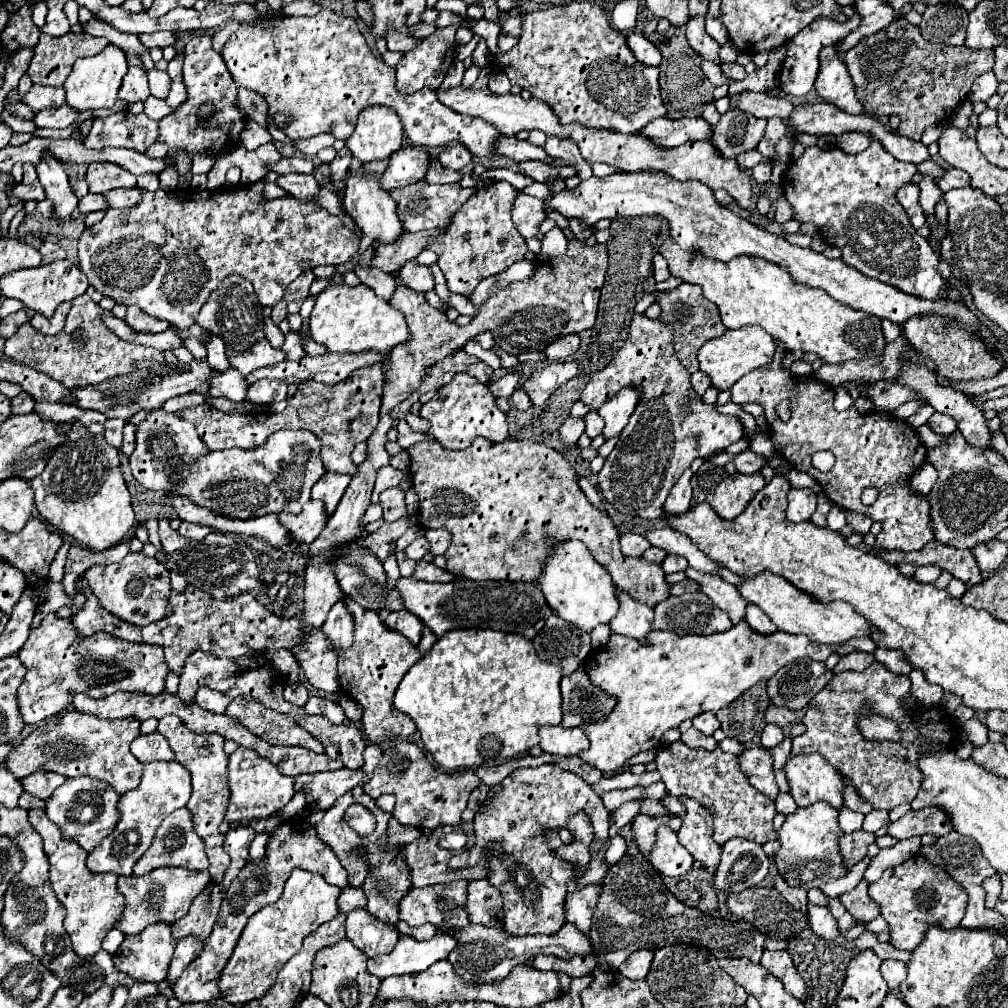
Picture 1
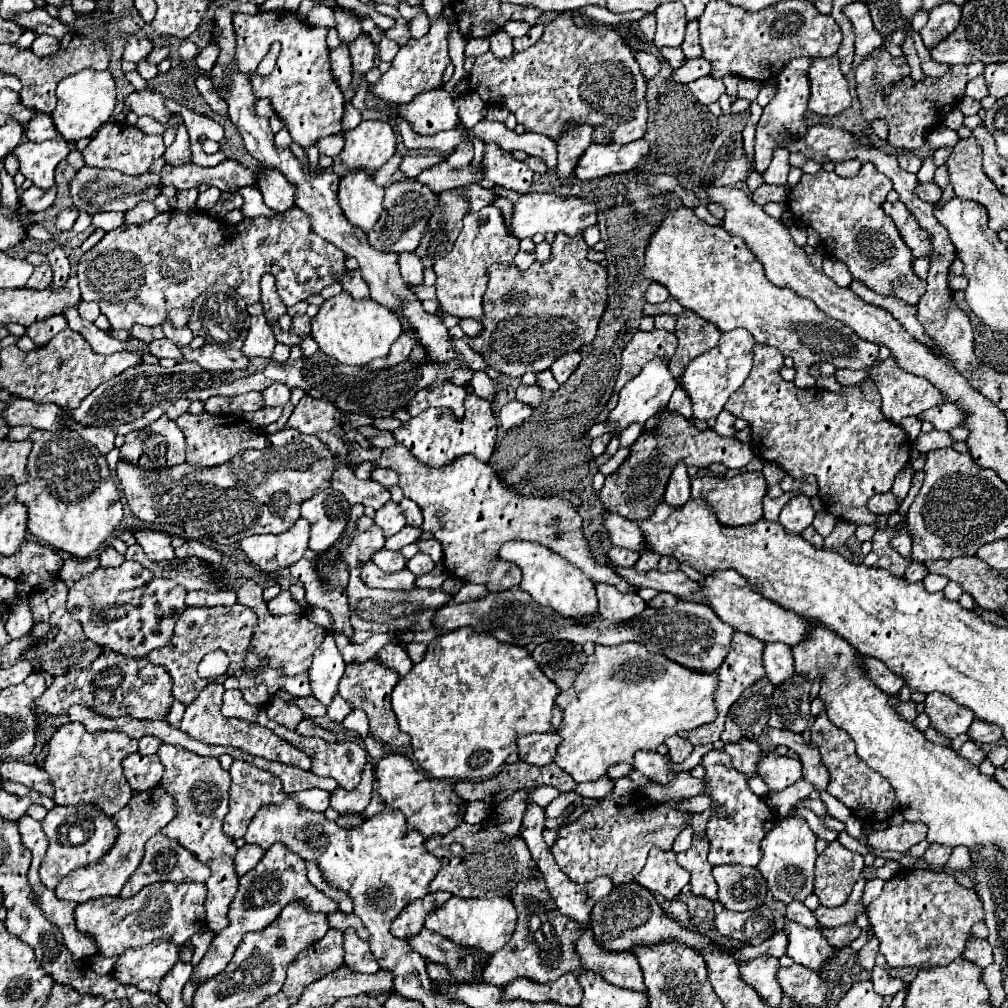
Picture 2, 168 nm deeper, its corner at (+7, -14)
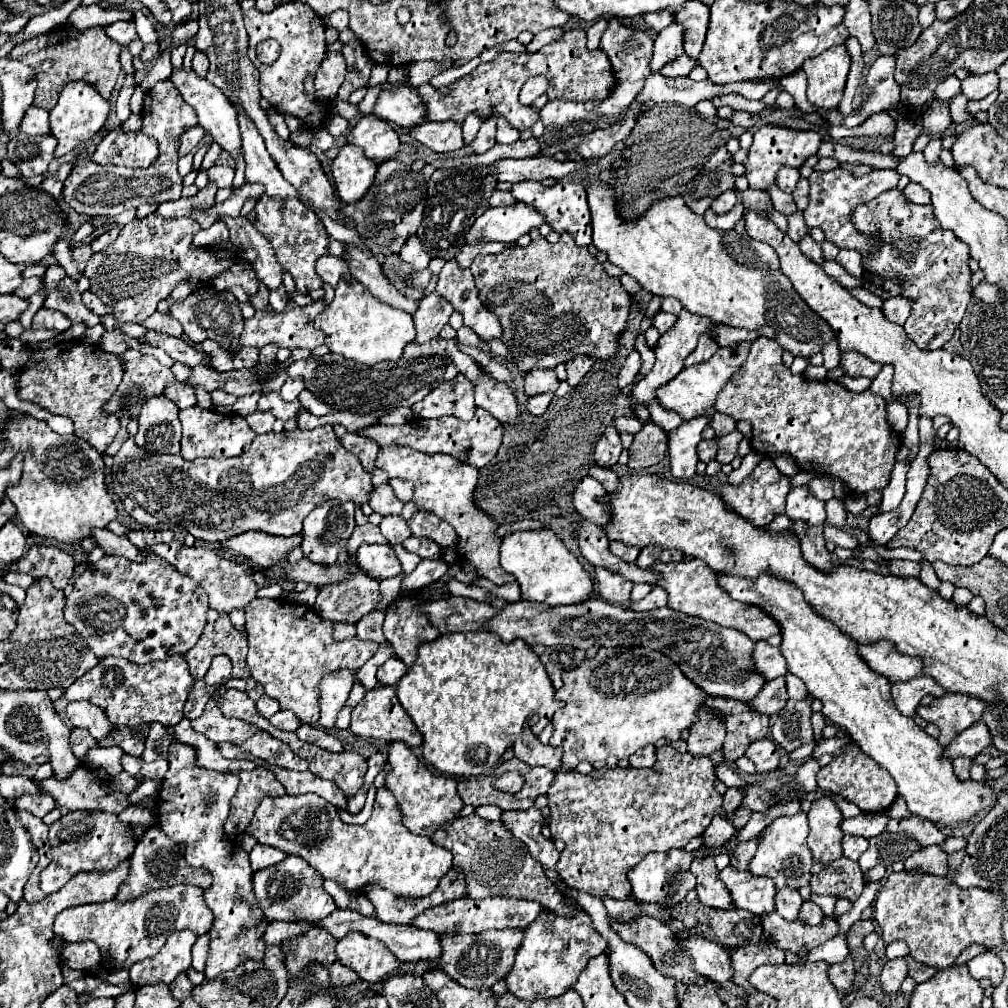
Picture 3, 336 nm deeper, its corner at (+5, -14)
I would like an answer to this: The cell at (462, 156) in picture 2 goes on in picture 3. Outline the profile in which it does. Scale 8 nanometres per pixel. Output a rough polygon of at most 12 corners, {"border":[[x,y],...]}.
{"border":[[496,119],[482,123],[474,153],[486,153],[496,145]]}

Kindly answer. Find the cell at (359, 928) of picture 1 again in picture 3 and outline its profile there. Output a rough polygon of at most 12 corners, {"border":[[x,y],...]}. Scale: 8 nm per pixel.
{"border":[[356,931],[336,955],[360,979],[384,981],[400,965],[384,943]]}

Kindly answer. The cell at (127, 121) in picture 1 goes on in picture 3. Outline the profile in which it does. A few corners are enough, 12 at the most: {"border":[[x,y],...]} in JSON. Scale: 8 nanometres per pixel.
{"border":[[110,131],[92,159],[100,165],[150,167],[156,139]]}

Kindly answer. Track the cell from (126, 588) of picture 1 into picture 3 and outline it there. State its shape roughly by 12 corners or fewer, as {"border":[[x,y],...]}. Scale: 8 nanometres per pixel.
{"border":[[104,555],[64,619],[98,659],[190,651],[208,595],[170,565]]}

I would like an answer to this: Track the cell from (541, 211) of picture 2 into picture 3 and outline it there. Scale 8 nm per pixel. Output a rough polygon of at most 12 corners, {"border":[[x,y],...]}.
{"border":[[530,205],[490,207],[466,243],[514,243],[544,217]]}

